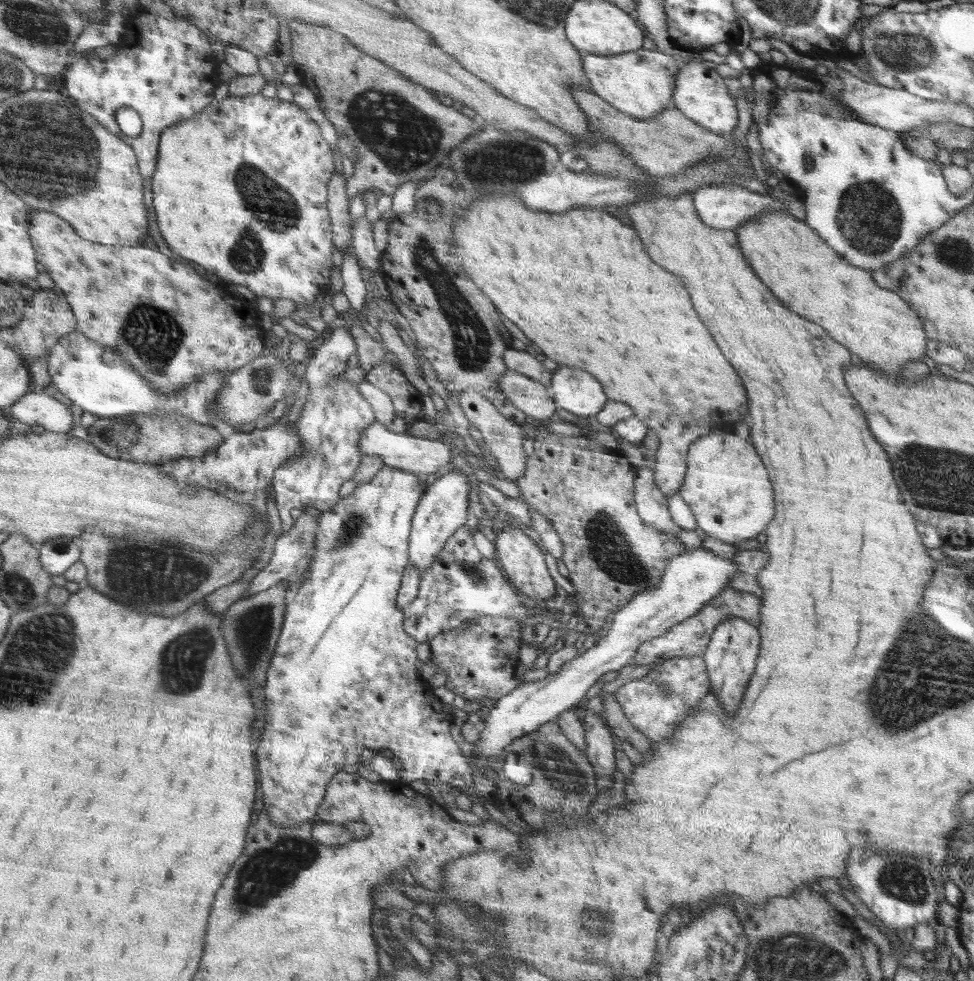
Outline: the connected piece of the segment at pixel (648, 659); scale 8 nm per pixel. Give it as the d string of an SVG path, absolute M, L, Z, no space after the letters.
M726 588L718 597L711 598L695 616L688 617L686 621L680 622L675 628L652 640L643 642L638 653L632 658L638 666L652 664L657 658L672 659L674 657L687 657L703 655L710 645L712 633L720 624L728 618L746 619L752 626L759 627L762 621L763 599L748 591L740 591Z

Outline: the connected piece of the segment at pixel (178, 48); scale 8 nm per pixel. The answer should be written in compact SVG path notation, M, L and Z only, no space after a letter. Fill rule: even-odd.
M147 12L145 17L132 26L132 34L128 34L128 42L124 42L124 48L118 50L117 56L101 60L98 56L91 54L84 56L80 53L74 59L68 70L66 87L68 93L73 97L84 110L93 114L104 126L107 126L114 134L122 137L124 141L135 147L139 155L139 164L144 178L154 178L159 170L161 152L161 141L164 131L170 125L187 121L202 114L216 101L216 90L220 90L222 79L220 78L220 58L215 56L216 50L212 50L215 37L203 30L195 22L185 18L163 16ZM122 108L134 108L143 118L144 130L140 136L128 138L120 123L118 123L118 110Z

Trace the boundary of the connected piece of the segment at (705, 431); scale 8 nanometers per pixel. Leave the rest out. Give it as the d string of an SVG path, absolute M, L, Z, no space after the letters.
M514 194L508 196L490 196L482 198L476 204L472 204L464 216L455 215L456 225L454 228L456 246L460 247L460 258L463 258L464 270L468 271L472 279L478 283L478 286L488 298L492 299L495 306L499 308L500 313L504 314L509 321L512 321L524 334L528 340L532 340L542 352L564 364L564 366L576 366L582 370L588 370L590 374L596 374L600 382L604 382L604 390L608 390L608 398L616 402L624 402L634 410L634 417L640 419L649 430L652 430L656 436L659 436L659 447L656 453L656 464L654 466L654 478L658 489L668 496L679 492L686 480L687 461L686 453L691 445L701 436L708 435L714 428L722 428L724 424L736 424L744 420L748 414L748 398L746 390L742 386L742 378L734 372L734 368L728 364L728 360L722 356L720 348L708 334L706 326L700 322L698 314L692 308L688 292L682 288L680 278L674 274L666 272L658 264L650 262L639 234L634 232L634 228L624 226L620 220L599 207L583 207L560 214L548 214L548 212L530 212Z

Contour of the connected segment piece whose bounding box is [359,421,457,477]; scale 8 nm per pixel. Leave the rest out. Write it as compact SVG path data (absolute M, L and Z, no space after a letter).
M375 421L368 426L359 438L360 453L363 458L368 455L378 455L382 457L382 463L396 469L410 471L423 476L432 477L432 474L446 466L449 462L457 462L452 459L452 448L444 444L440 438L427 439L426 437L417 437L416 435L406 433L397 433L388 430L383 423Z

